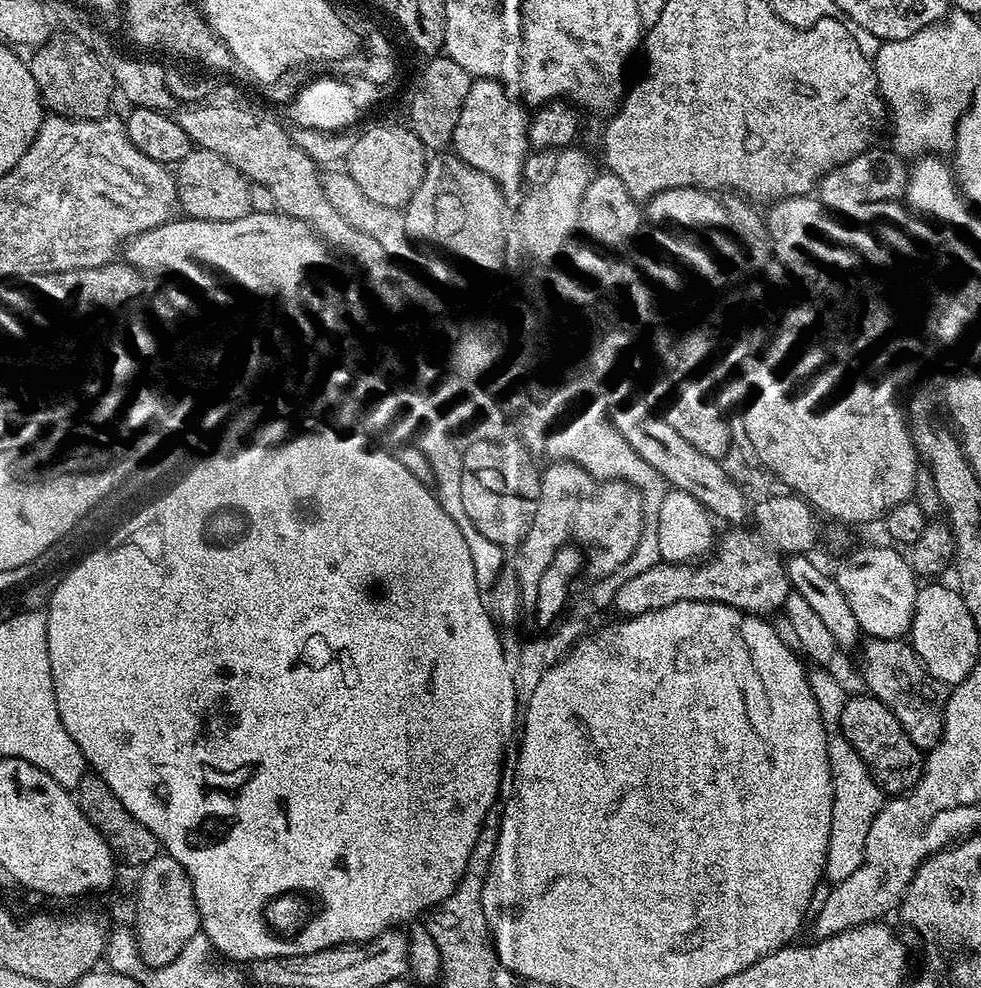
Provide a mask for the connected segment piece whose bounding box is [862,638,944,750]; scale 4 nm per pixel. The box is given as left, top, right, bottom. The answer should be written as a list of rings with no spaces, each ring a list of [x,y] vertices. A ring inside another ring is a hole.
[[[868,638],[864,644],[864,687],[871,695],[880,700],[902,722],[902,730],[921,750],[931,750],[940,743],[944,735],[944,713],[941,701],[924,696],[926,673],[924,664],[916,656],[907,639],[878,640]]]

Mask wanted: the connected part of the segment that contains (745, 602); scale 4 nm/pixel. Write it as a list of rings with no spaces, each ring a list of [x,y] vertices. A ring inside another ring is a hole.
[[[751,531],[721,535],[718,547],[703,562],[661,562],[642,574],[627,577],[625,584],[615,589],[614,608],[621,612],[621,617],[627,618],[683,600],[713,600],[740,608],[751,616],[768,618],[779,613],[790,591],[785,561],[759,531]]]

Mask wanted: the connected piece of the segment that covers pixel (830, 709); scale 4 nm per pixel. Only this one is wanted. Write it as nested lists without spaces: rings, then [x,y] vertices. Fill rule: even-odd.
[[[816,666],[808,672],[808,685],[814,694],[814,702],[818,702],[820,717],[828,735],[828,761],[832,775],[832,821],[830,822],[830,842],[826,854],[825,877],[829,881],[839,882],[850,878],[858,866],[864,864],[866,850],[866,834],[870,834],[870,826],[886,803],[886,793],[876,785],[870,770],[862,762],[862,758],[850,746],[842,730],[842,712],[846,693],[838,686],[825,668]]]

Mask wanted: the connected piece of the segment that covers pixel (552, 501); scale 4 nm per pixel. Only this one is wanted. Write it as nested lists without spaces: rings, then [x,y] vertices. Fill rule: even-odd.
[[[556,460],[547,469],[543,469],[540,478],[540,501],[538,514],[534,514],[534,523],[528,531],[528,540],[541,540],[548,548],[560,548],[573,540],[576,544],[592,544],[596,552],[609,552],[612,556],[627,558],[632,555],[645,531],[644,500],[641,489],[632,487],[627,480],[601,480],[592,476],[582,466],[571,460]]]

